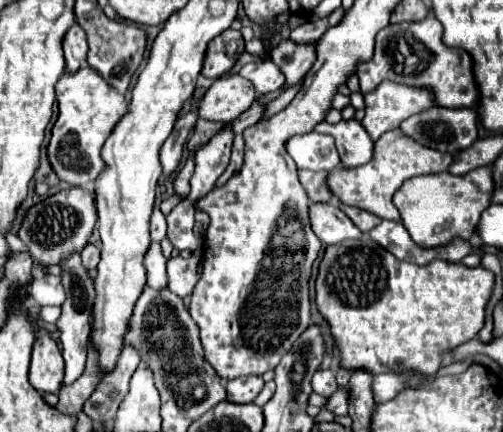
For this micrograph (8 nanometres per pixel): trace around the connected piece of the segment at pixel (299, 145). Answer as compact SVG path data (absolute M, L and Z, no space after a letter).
M315 131L291 137L287 141L287 153L299 169L333 171L339 167L339 155L333 137Z

